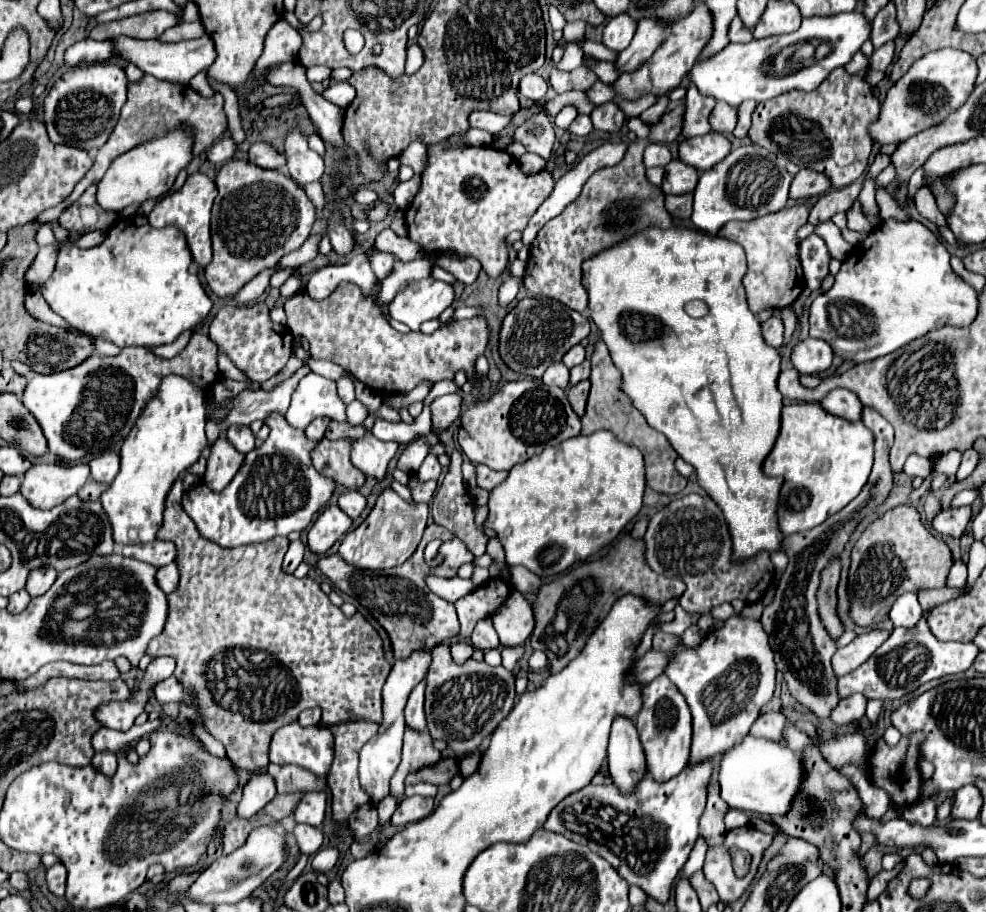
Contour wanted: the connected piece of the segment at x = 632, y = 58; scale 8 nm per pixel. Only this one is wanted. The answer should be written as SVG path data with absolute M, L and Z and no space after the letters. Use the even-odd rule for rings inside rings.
M643 18L637 24L637 32L631 40L631 44L619 52L617 60L615 60L615 68L623 74L623 72L633 72L637 70L655 50L657 46L665 40L665 36L669 34L669 28L653 18Z

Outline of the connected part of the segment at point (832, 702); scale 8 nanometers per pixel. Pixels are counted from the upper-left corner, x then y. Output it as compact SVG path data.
M863 408L863 424L875 436L875 464L873 464L867 484L863 486L861 494L853 502L849 502L843 510L833 514L823 524L815 526L813 530L791 534L787 538L783 538L783 552L789 556L789 564L777 582L777 590L775 590L771 604L765 606L763 616L761 616L763 628L769 634L769 642L775 652L777 670L783 674L783 678L789 686L789 692L803 706L813 710L815 716L819 716L819 718L827 718L831 708L837 706L837 702L839 702L837 678L831 670L831 656L835 654L837 648L835 648L833 638L825 630L821 616L817 614L817 590L819 590L819 582L821 582L821 570L825 570L825 566L829 566L829 562L833 562L833 558L837 558L843 552L843 548L849 542L855 528L863 520L871 518L885 504L885 500L891 496L891 492L895 488L895 478L893 478L891 466L889 466L889 448L893 444L893 426L871 408Z

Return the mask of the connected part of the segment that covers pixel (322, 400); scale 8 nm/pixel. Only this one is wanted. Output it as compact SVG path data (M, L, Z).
M311 372L309 376L303 376L295 388L285 419L289 426L305 430L315 418L321 416L350 424L346 420L345 404L337 396L335 382Z

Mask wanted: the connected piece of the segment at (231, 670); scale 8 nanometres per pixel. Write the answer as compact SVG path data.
M179 478L175 484L173 484L173 490L169 492L167 496L167 502L165 502L165 518L163 518L163 526L159 530L159 540L173 540L177 544L177 566L179 566L179 572L181 572L181 582L179 582L179 588L169 594L169 618L167 618L167 624L165 624L165 630L153 638L153 642L149 644L147 648L147 654L149 656L173 656L177 660L177 668L175 668L175 678L183 684L183 686L193 686L193 690L197 690L197 706L201 706L201 714L197 714L197 710L193 710L193 706L185 706L185 704L179 704L179 716L175 718L175 724L177 728L181 730L187 730L189 734L193 734L193 726L195 722L201 722L205 726L205 730L209 730L209 734L213 738L217 738L219 742L223 742L225 750L227 750L227 756L229 760L233 762L235 768L243 770L243 772L259 772L259 770L265 770L265 766L269 764L269 742L271 742L271 736L277 728L289 724L289 722L295 722L297 716L307 710L307 708L315 708L319 706L323 710L323 716L321 716L321 722L323 724L329 724L329 726L335 726L335 724L343 724L343 722L349 722L349 720L365 720L365 722L377 722L381 724L381 718L383 718L383 710L381 710L381 688L385 684L385 678L389 676L389 670L391 670L391 664L387 662L385 658L385 648L383 648L383 640L381 636L377 634L377 630L365 620L363 614L355 614L355 616L345 616L341 608L333 606L327 598L327 594L323 594L323 590L319 588L319 584L305 576L303 580L295 578L295 576L289 576L281 570L281 562L283 562L283 556L287 552L287 546L289 546L289 540L287 538L273 538L269 542L261 542L261 544L255 544L255 550L253 546L239 546L239 548L221 548L217 546L215 542L209 542L207 538L201 538L201 532L197 530L197 526L193 526L193 520L185 514L185 510L181 508L181 496L183 496L183 478Z

